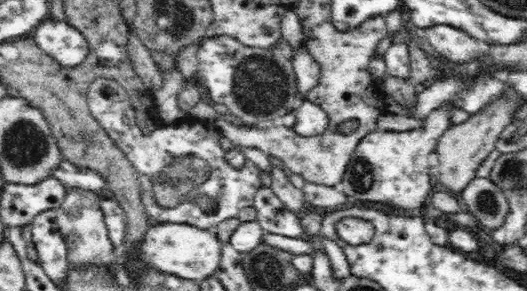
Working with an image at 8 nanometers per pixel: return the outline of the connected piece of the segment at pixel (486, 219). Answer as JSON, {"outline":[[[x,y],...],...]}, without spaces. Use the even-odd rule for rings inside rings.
{"outline":[[[475,178],[459,195],[462,207],[471,213],[482,227],[481,233],[499,228],[505,224],[509,201],[503,189],[494,185],[491,180]]]}

